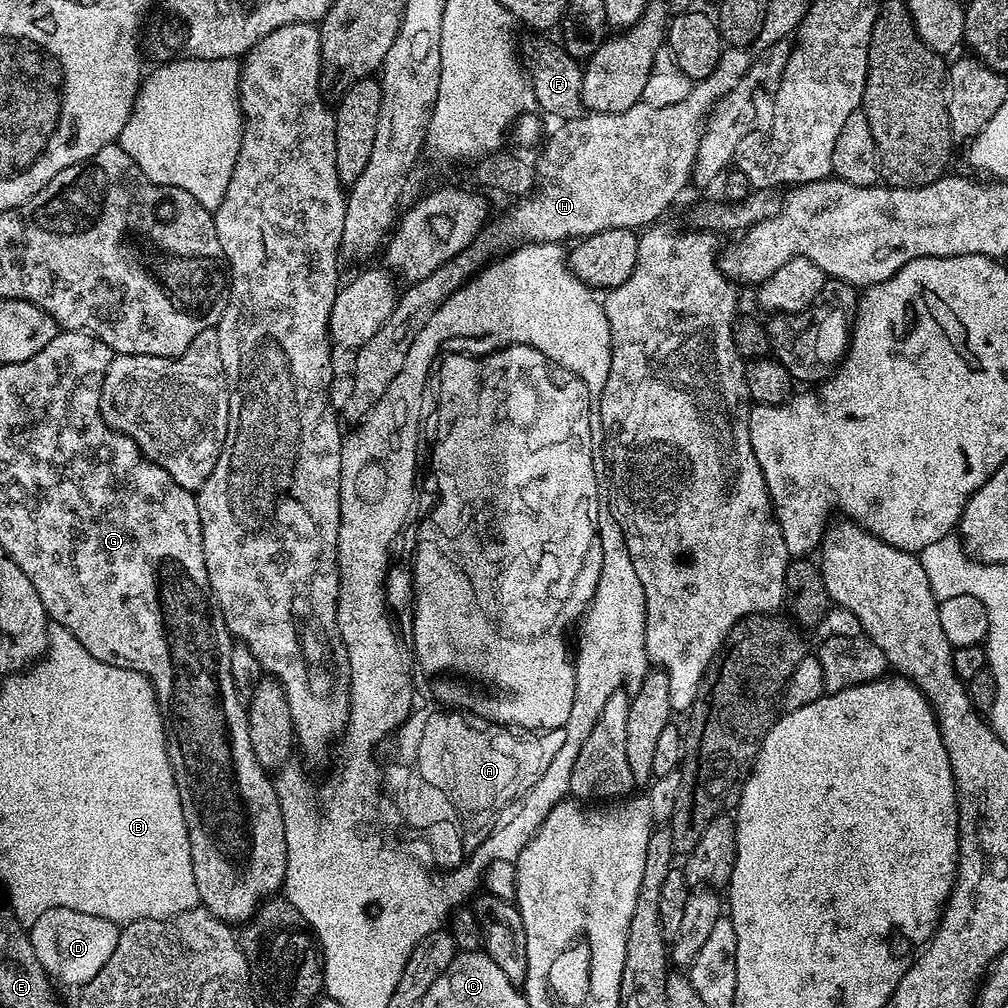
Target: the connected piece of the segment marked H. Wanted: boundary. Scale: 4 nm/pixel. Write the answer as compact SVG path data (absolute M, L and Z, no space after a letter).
M725 47L718 58L718 66L714 66L714 70L705 80L695 81L690 94L686 94L686 98L674 106L650 106L641 102L630 106L630 110L622 110L622 114L588 112L575 116L572 120L557 123L557 128L549 136L547 133L539 149L540 157L534 160L536 187L527 196L517 199L513 203L516 205L505 216L498 217L496 221L493 219L481 228L480 235L466 250L450 258L450 262L438 266L434 274L409 283L408 289L399 293L393 313L382 324L382 328L368 342L356 349L357 361L351 374L354 394L350 394L350 402L346 402L342 409L343 423L355 426L366 414L370 414L370 410L374 410L382 394L388 392L390 382L394 382L398 370L402 370L402 362L406 362L410 342L417 340L418 330L422 330L422 326L430 322L432 315L440 309L445 300L449 300L463 284L472 279L477 270L483 268L497 254L503 254L527 243L555 244L565 242L564 240L572 242L577 238L602 234L602 230L644 230L655 225L659 221L656 219L679 198L680 191L690 184L701 131L711 117L716 103L727 92L734 90L738 82L742 82L746 70L753 62L753 57L747 56L748 54L742 48Z

